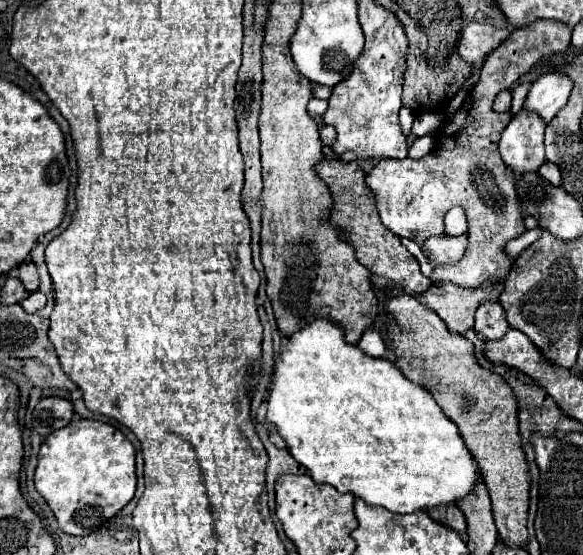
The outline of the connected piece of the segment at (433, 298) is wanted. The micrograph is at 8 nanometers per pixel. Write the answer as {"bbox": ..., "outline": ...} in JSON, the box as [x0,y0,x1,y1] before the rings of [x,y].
{"bbox":[421,281,503,335],"outline":[[[487,281],[475,289],[461,287],[455,283],[441,283],[431,285],[421,299],[447,323],[451,333],[463,335],[467,329],[473,327],[473,315],[477,307],[485,301],[499,301],[501,291],[503,281]]]}

